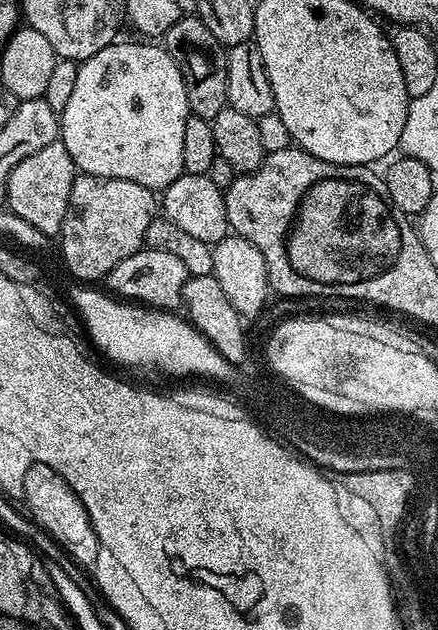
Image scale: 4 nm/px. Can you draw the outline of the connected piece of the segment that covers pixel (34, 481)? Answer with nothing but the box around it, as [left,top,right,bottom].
[25,462,98,568]

